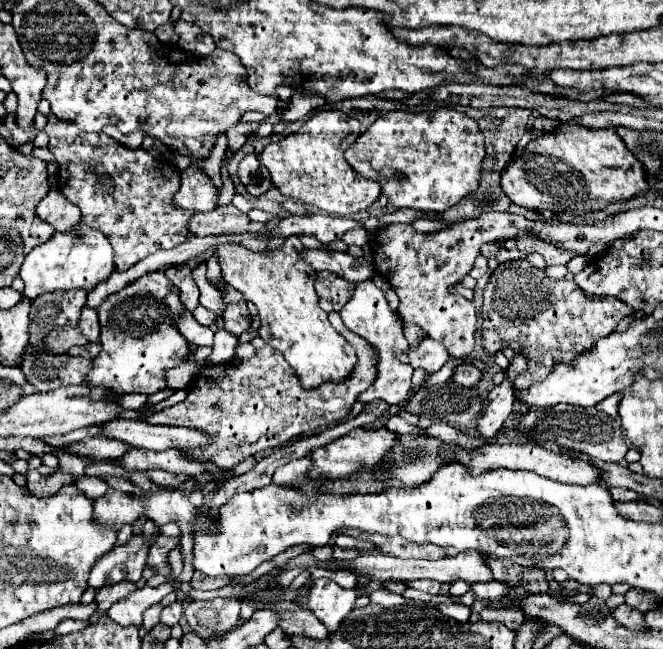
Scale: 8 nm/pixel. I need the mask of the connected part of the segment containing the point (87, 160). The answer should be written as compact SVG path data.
M49 117L45 133L51 139L47 149L55 155L55 161L61 167L59 169L61 193L81 209L83 215L81 223L85 223L87 227L95 227L103 235L107 235L109 243L113 245L113 263L117 271L127 271L143 257L159 249L173 249L187 239L187 223L191 215L171 205L171 197L179 189L179 173L169 163L157 161L151 153L143 149L131 151L105 133L87 133L79 129L79 125L55 117Z

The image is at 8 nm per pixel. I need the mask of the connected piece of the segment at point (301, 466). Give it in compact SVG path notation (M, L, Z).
M307 457L303 459L297 459L297 461L291 461L283 467L279 467L273 475L273 483L277 485L297 485L297 483L305 483L309 481L307 477L307 471L309 471L311 463Z

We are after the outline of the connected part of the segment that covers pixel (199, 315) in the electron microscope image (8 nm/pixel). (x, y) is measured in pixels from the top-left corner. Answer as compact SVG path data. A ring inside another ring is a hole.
M199 305L199 307L193 311L193 317L195 317L195 321L201 323L201 325L213 325L215 319L217 319L217 315L215 315L213 311L205 309L203 305Z

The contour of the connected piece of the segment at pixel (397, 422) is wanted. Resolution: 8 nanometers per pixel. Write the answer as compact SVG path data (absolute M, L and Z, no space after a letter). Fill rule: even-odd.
M395 415L395 417L389 419L387 429L393 431L393 433L403 433L403 435L405 435L405 433L417 433L417 431L419 431L417 427L413 427L413 425L409 425L407 421L403 421L399 415Z

